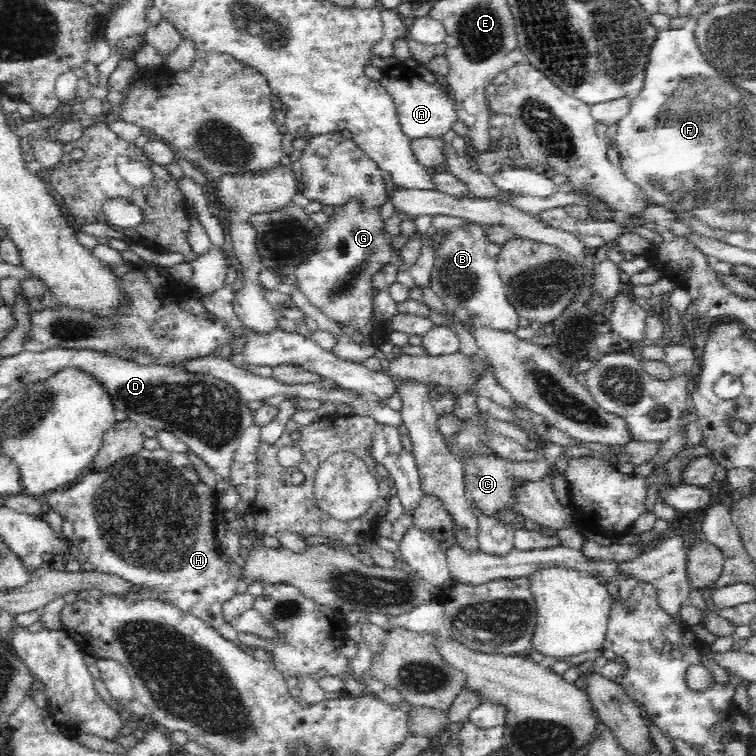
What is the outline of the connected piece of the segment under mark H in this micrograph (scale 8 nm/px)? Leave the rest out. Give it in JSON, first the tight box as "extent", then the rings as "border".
{"extent":[43,447,249,630],"border":[[[159,447],[155,450],[142,449],[136,454],[125,456],[124,458],[115,460],[112,464],[109,464],[103,469],[94,469],[91,467],[88,470],[88,474],[84,473],[84,476],[78,480],[78,482],[72,482],[66,487],[48,491],[43,499],[48,502],[50,508],[56,512],[60,512],[64,519],[71,521],[74,527],[73,542],[80,552],[87,556],[87,561],[94,566],[94,570],[112,573],[118,575],[136,585],[144,585],[146,590],[144,592],[128,592],[124,594],[124,597],[128,601],[135,601],[136,599],[160,599],[176,605],[181,612],[193,614],[200,620],[207,622],[217,630],[226,623],[225,614],[223,613],[223,604],[226,599],[229,599],[233,594],[246,591],[249,586],[249,582],[244,579],[238,579],[230,573],[229,565],[220,559],[220,549],[216,543],[216,511],[220,508],[218,496],[216,492],[210,486],[206,485],[200,478],[198,472],[193,466],[193,463],[188,459],[188,455],[179,452],[172,452],[165,448]]]}

